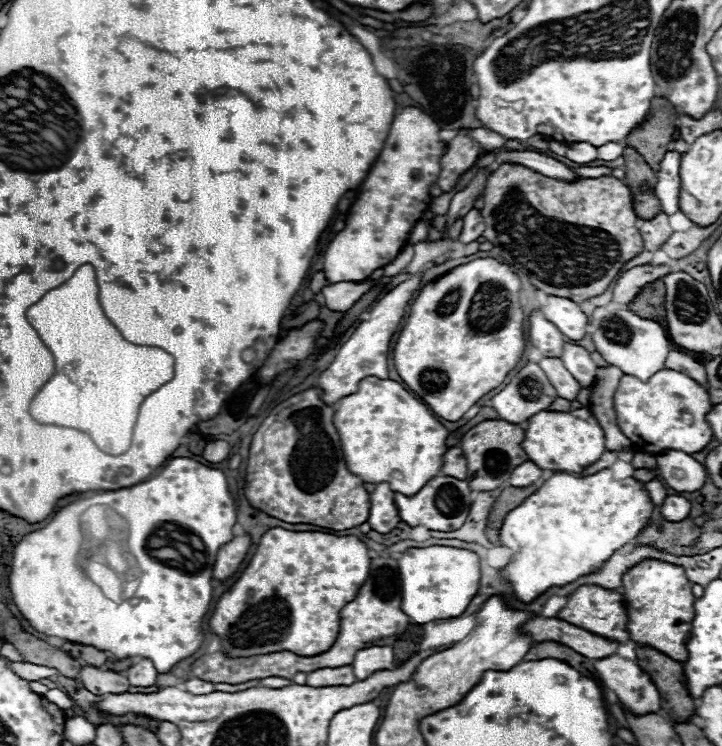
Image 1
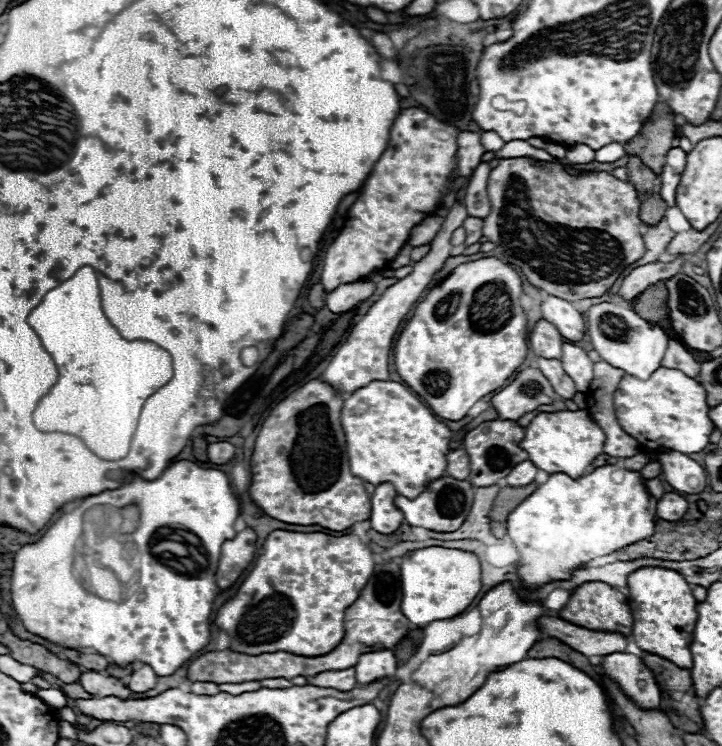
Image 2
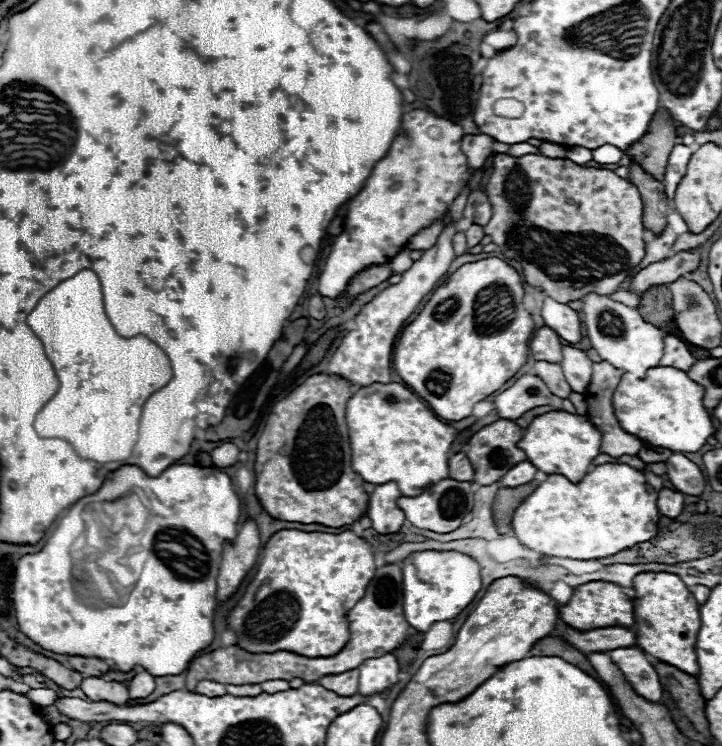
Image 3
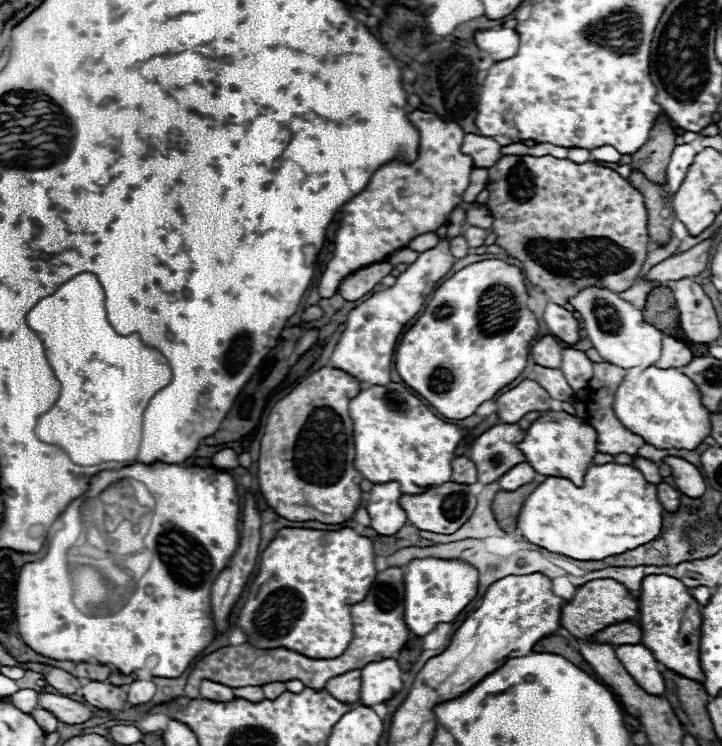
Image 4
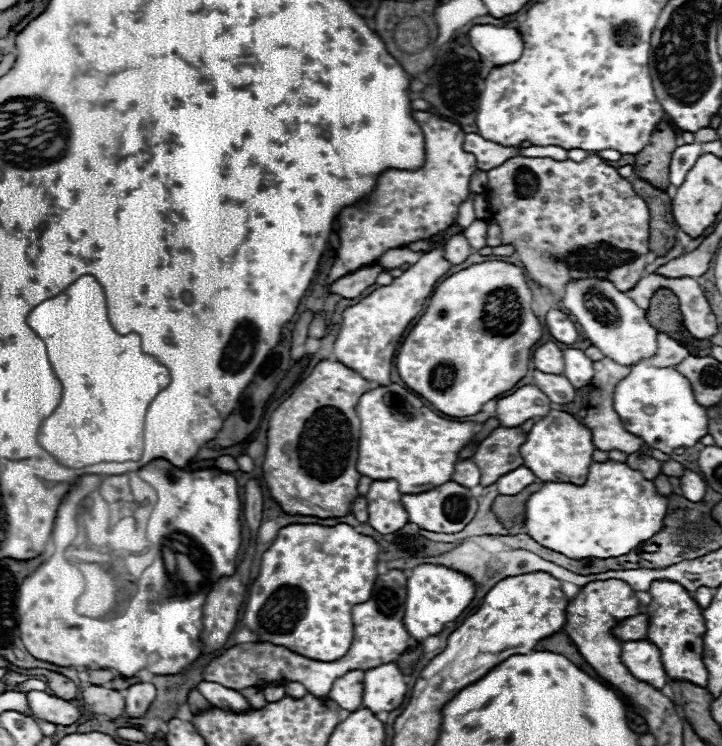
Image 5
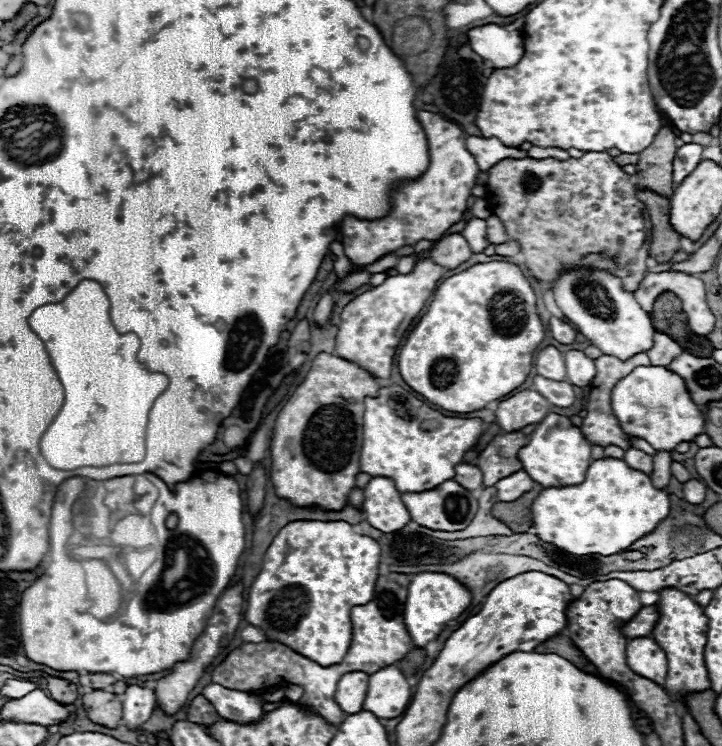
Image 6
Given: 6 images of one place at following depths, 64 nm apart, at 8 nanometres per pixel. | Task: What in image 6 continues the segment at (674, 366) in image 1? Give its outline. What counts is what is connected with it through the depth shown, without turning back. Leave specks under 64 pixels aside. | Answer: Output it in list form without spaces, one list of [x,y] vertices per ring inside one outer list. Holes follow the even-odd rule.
[[[656,332],[654,334],[654,346],[646,352],[650,356],[652,366],[668,366],[676,356],[680,356],[684,350],[678,342],[674,342],[670,336]]]

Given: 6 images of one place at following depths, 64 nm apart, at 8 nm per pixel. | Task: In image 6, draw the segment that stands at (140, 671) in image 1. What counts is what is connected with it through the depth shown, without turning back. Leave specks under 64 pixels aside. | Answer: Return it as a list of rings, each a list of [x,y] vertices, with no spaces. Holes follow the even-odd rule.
[[[128,686],[122,694],[122,720],[130,730],[138,730],[152,714],[156,692],[152,688]]]

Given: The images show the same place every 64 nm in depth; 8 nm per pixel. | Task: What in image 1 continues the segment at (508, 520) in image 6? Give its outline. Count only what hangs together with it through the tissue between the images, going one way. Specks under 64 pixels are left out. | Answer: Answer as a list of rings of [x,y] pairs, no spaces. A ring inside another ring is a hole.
[[[532,484],[528,488],[504,488],[502,494],[498,496],[498,500],[492,506],[492,512],[488,516],[488,526],[486,526],[486,536],[490,542],[498,540],[498,530],[506,518],[506,514],[510,510],[514,510],[516,506],[520,506],[530,494],[534,494],[538,490],[538,484]]]

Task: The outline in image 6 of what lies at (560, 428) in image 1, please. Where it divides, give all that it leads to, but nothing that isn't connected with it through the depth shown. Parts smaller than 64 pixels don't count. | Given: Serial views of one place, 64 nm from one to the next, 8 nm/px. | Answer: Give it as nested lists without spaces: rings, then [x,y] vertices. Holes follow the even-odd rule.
[[[550,412],[530,434],[528,446],[520,450],[518,458],[534,482],[542,484],[544,488],[550,488],[550,486],[572,486],[584,482],[586,470],[592,464],[590,452],[592,444],[584,438],[582,430],[574,426],[568,416]]]

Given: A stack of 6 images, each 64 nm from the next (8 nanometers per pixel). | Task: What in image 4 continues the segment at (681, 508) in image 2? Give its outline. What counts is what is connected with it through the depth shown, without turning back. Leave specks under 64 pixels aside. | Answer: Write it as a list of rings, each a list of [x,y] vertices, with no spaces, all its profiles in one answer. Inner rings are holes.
[[[662,482],[656,486],[658,488],[658,498],[660,498],[660,504],[664,506],[664,512],[676,512],[678,506],[680,506],[680,492],[674,490],[670,484]]]

